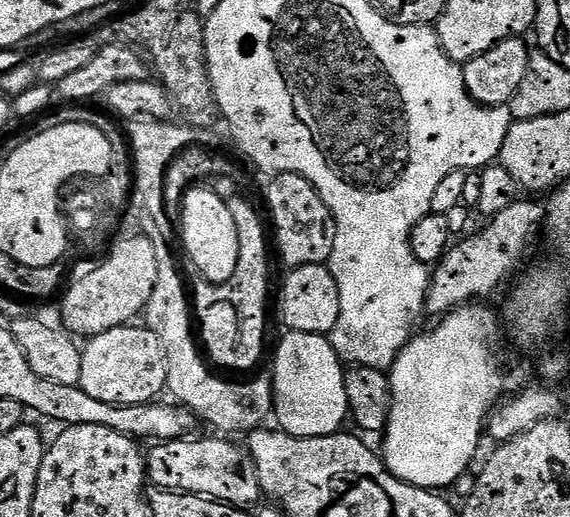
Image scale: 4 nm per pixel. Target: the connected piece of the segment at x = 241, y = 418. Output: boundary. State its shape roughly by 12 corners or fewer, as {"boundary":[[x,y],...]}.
{"boundary":[[166,241],[142,313],[168,359],[167,391],[217,433],[255,432],[274,412],[271,375],[211,372]]}

